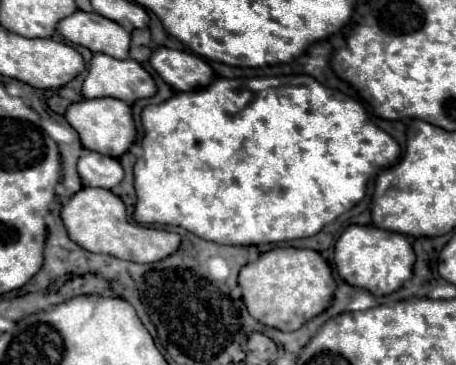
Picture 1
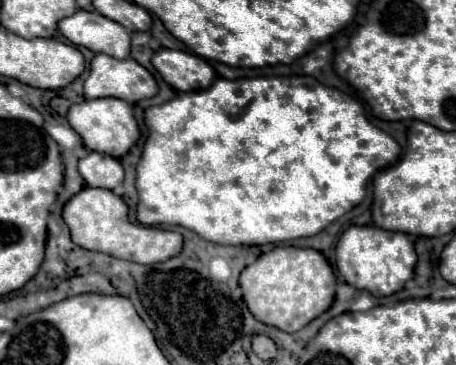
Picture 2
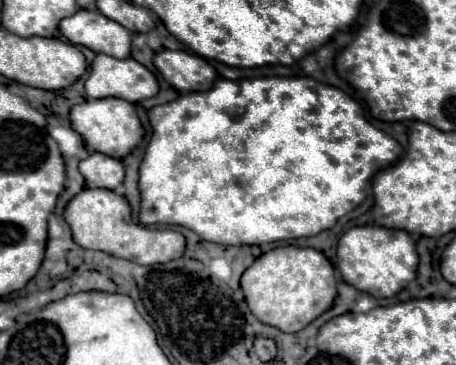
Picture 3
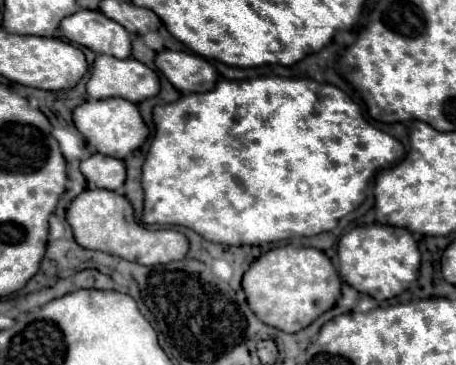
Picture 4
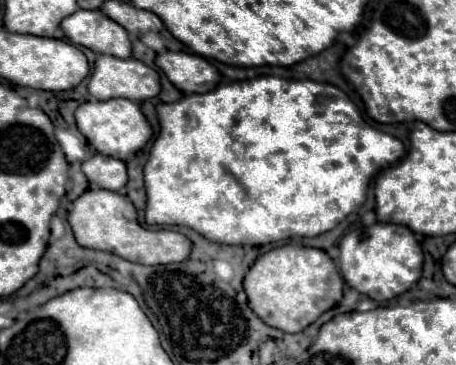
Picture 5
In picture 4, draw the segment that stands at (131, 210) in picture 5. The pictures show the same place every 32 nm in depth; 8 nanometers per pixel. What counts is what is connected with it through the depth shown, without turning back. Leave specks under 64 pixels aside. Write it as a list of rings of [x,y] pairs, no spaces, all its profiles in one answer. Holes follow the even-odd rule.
[[[84,190],[78,198],[72,200],[66,212],[66,220],[72,226],[74,238],[82,248],[102,250],[144,266],[184,260],[190,248],[188,238],[176,230],[146,230],[140,226],[134,218],[134,208],[128,198],[112,190]]]

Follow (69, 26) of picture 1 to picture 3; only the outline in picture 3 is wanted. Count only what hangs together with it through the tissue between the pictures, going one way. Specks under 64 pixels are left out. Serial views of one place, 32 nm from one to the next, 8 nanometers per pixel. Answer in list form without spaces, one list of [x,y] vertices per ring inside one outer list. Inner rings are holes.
[[[78,10],[60,22],[60,32],[72,42],[116,58],[130,56],[130,32],[100,12]]]

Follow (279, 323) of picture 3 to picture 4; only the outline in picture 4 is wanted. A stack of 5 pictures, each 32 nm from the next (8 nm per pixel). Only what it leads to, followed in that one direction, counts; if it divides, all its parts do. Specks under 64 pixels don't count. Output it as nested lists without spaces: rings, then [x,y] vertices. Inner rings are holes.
[[[286,244],[262,254],[244,274],[242,288],[246,292],[248,306],[260,320],[264,320],[264,324],[282,332],[300,332],[338,302],[342,280],[324,252]]]

